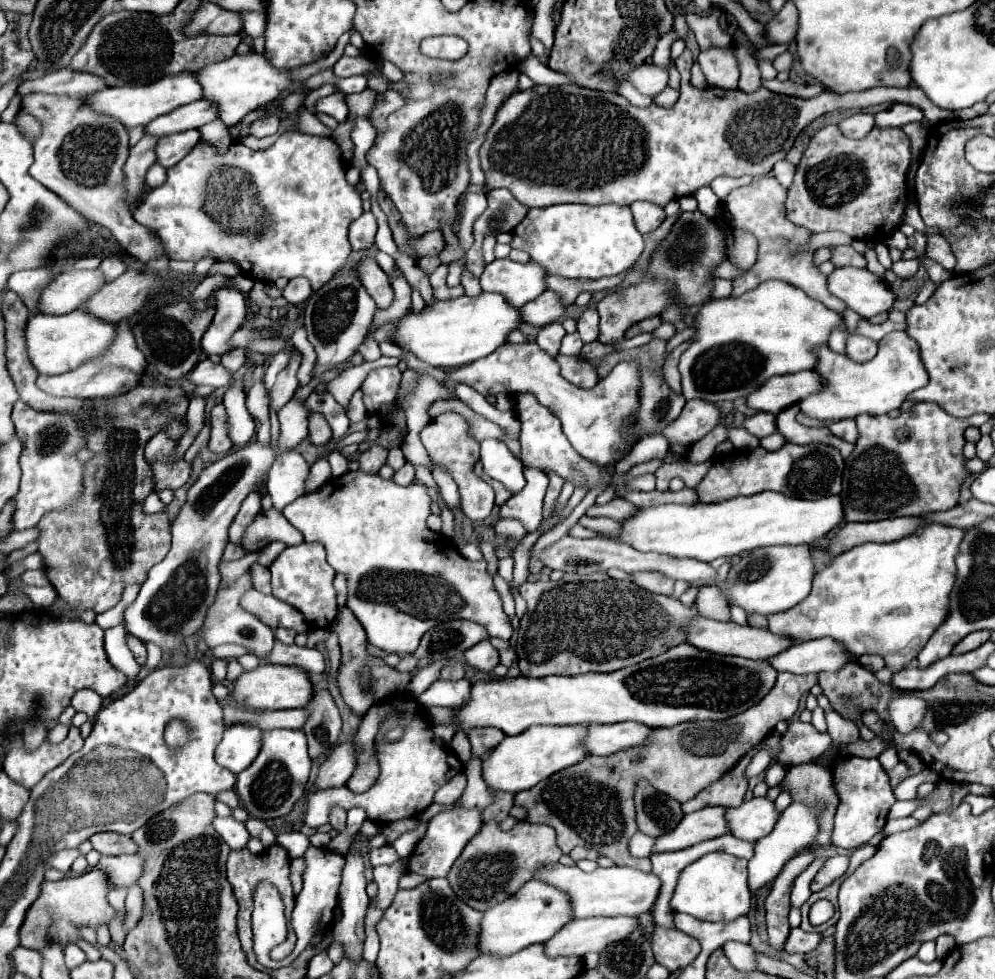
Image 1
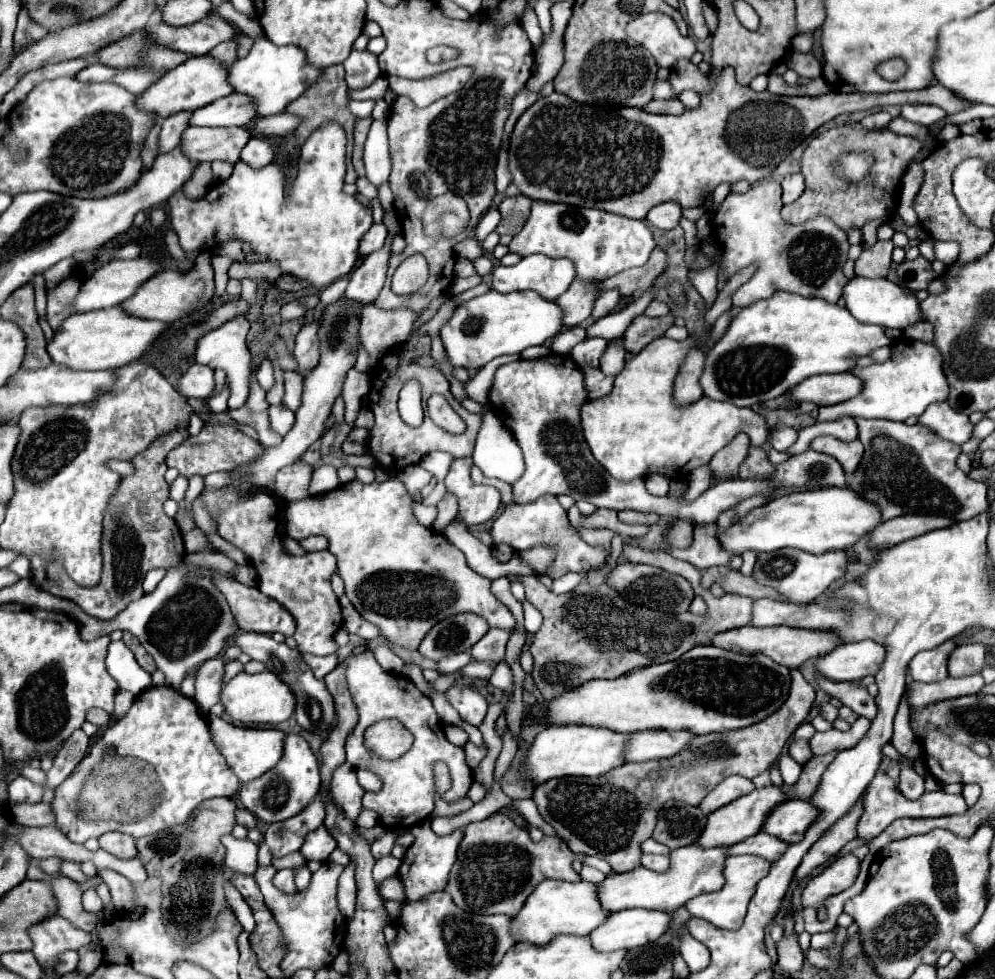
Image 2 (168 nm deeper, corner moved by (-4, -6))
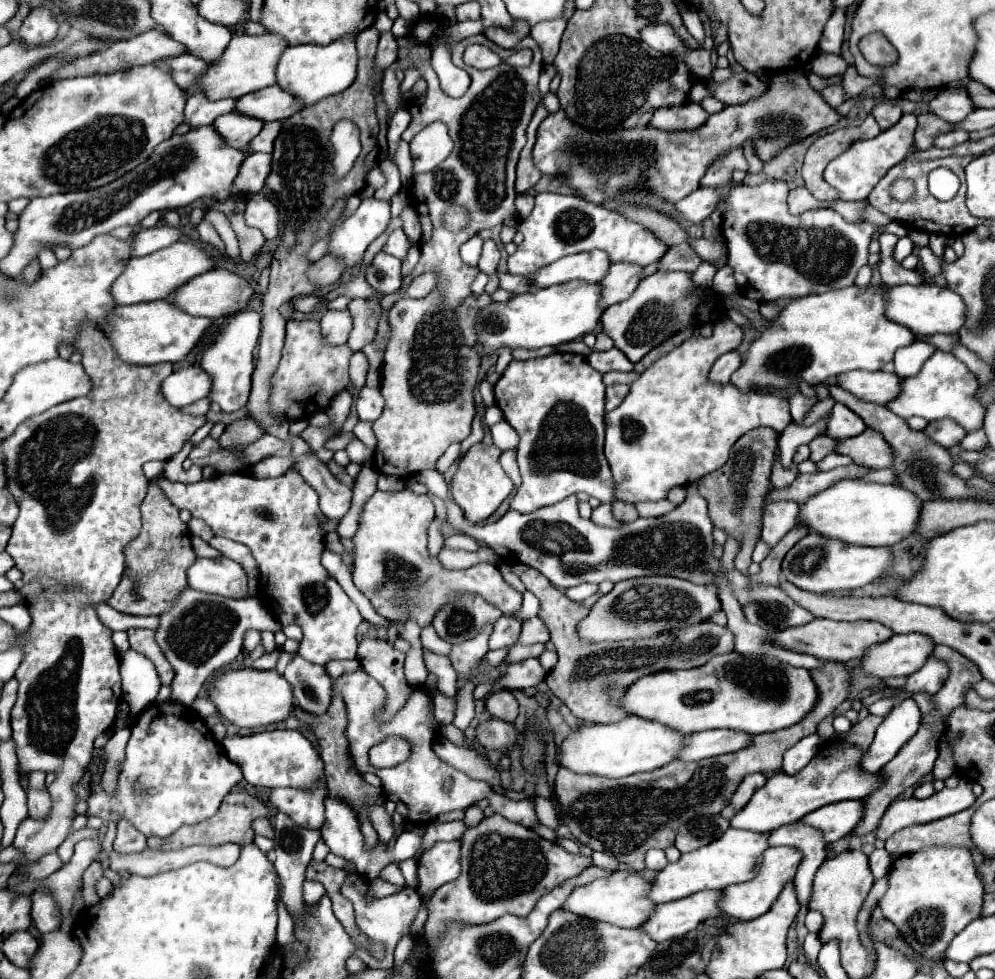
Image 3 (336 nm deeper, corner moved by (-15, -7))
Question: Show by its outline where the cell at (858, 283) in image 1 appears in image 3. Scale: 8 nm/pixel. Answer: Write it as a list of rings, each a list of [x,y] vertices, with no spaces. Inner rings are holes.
[[[922,283],[922,285],[900,285],[894,289],[888,289],[888,305],[886,315],[906,325],[916,335],[934,335],[934,333],[958,333],[958,329],[964,325],[966,319],[966,307],[964,299],[960,299],[958,293],[950,291],[948,287],[938,287],[934,283]]]

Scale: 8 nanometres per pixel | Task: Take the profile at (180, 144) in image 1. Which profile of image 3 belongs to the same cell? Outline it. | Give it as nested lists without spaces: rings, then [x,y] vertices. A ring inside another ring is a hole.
[[[234,111],[220,115],[214,121],[216,131],[224,135],[224,139],[232,147],[238,147],[238,149],[244,149],[260,133],[262,125],[264,123],[260,123],[258,119],[248,119],[248,115],[236,115]]]

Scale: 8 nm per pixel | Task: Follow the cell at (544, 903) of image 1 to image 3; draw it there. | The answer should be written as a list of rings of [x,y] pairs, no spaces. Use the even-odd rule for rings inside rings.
[[[614,871],[608,877],[600,877],[584,887],[574,889],[562,907],[580,917],[586,917],[586,919],[608,921],[618,927],[640,927],[646,923],[646,919],[652,915],[652,911],[656,907],[656,903],[652,903],[652,899],[648,899],[650,889],[652,889],[652,881],[642,877],[640,873]]]

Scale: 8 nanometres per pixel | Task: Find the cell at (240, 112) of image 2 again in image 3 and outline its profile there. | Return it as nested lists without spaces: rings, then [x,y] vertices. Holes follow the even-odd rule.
[[[278,85],[248,93],[240,97],[236,105],[236,111],[262,121],[284,121],[300,109],[304,109],[300,99],[296,99],[294,95],[288,95],[288,91],[284,91]]]

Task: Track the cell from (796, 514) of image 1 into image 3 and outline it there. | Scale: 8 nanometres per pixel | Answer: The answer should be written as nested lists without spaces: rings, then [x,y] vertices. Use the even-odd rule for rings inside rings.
[[[840,481],[828,491],[818,493],[800,505],[798,523],[806,523],[810,531],[842,539],[852,545],[896,545],[914,533],[920,519],[920,499],[912,491],[904,491],[898,485],[882,485],[872,481]]]

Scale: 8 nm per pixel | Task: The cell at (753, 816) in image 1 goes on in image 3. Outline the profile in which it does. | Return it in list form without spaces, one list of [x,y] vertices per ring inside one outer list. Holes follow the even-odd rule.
[[[838,801],[808,813],[800,821],[816,829],[822,829],[824,839],[832,843],[850,835],[856,829],[856,823],[860,823],[862,813],[862,801]]]

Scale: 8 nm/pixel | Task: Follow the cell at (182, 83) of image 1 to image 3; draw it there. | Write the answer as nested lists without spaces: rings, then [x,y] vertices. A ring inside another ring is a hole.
[[[268,31],[264,35],[234,35],[222,59],[214,65],[208,65],[208,71],[198,81],[196,89],[190,89],[190,93],[202,91],[210,99],[224,99],[240,97],[246,93],[254,93],[262,87],[276,85],[276,63],[280,61],[280,55],[282,51],[286,51],[288,45],[290,43],[284,37],[272,35]]]

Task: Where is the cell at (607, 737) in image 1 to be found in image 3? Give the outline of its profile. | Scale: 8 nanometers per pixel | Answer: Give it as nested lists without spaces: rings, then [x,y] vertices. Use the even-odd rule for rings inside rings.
[[[712,729],[690,735],[684,751],[680,753],[682,761],[700,761],[706,757],[716,757],[722,753],[732,753],[748,747],[752,735],[732,729]]]

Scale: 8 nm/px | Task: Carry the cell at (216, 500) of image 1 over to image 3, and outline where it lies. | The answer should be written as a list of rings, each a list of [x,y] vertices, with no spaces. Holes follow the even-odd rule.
[[[188,587],[188,591],[178,597],[176,605],[160,615],[160,627],[156,631],[156,641],[174,669],[170,699],[174,703],[184,703],[184,707],[192,707],[206,679],[220,671],[220,667],[236,661],[236,657],[242,653],[242,637],[248,629],[268,629],[274,633],[282,629],[282,625],[276,615],[272,615],[272,611],[268,611],[268,607],[264,607],[264,603],[260,603],[256,597],[226,599]]]

